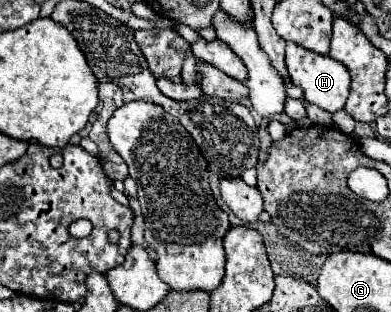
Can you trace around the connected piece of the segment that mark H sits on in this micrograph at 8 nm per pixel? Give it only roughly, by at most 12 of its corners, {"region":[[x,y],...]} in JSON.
{"region":[[287,41],[285,63],[305,99],[345,107],[351,77],[329,55]]}

